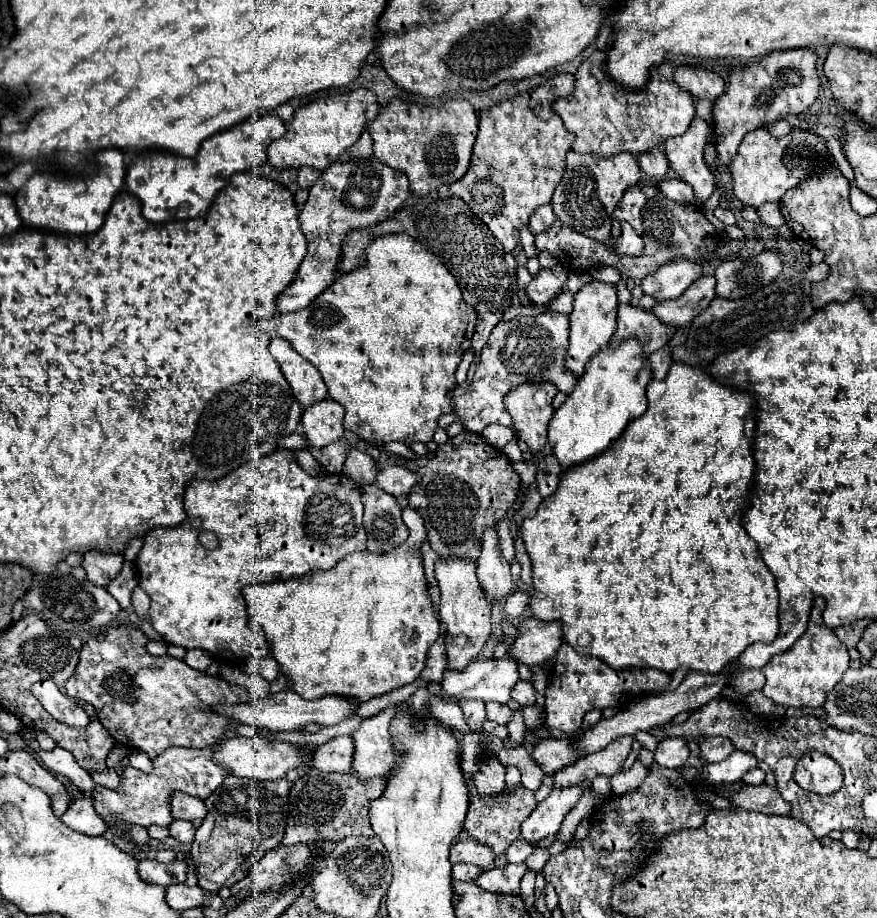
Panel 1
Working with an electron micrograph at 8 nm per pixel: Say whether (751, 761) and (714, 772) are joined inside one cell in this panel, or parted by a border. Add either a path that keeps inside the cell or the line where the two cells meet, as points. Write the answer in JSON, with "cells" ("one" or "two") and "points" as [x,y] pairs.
{"cells":"one","points":[[724,774]]}

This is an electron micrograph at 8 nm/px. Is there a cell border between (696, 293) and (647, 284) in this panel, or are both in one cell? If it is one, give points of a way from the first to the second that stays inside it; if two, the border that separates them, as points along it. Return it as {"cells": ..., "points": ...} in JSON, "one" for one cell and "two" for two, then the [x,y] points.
{"cells":"two","points":[[656,302],[680,297],[697,278],[703,275]]}

